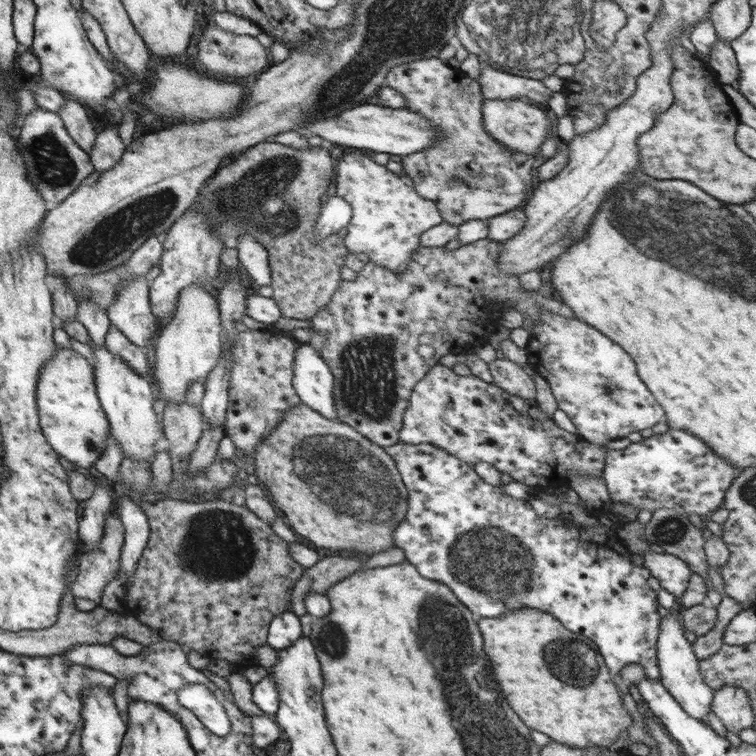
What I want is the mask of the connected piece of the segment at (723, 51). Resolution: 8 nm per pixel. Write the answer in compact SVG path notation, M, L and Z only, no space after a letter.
M718 39L716 45L710 52L708 64L719 75L722 85L729 84L732 88L738 90L738 80L740 80L740 67L734 54L734 49L730 43Z

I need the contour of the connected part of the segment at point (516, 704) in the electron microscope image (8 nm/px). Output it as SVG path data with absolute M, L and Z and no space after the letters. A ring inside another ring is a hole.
M529 608L506 610L496 618L478 618L478 627L482 630L484 648L490 658L490 678L530 728L573 748L604 749L611 747L620 733L628 731L633 724L633 718L622 703L621 691L612 681L609 668L596 647L581 634L570 632L552 614Z

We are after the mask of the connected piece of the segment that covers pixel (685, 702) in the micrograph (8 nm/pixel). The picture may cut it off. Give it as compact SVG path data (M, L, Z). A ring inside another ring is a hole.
M670 610L669 615L660 618L660 634L656 638L656 649L658 649L656 657L658 657L662 685L691 718L701 720L709 726L709 714L713 711L714 689L704 683L699 660L692 651L692 643L685 637L685 630L676 610Z

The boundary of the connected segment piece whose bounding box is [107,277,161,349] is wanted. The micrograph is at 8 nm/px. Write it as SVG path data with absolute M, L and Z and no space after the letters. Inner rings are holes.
M137 277L130 283L119 284L117 298L114 304L111 305L107 312L109 322L118 327L122 334L136 346L145 349L148 342L154 338L156 340L161 325L151 312L151 305L149 302L149 282L144 277Z

